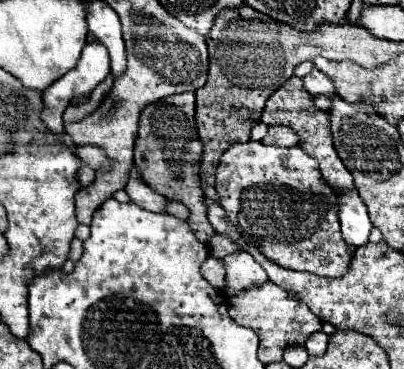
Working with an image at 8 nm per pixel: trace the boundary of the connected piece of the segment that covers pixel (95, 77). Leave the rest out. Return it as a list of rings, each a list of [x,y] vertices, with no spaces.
[[[88,43],[84,49],[82,49],[82,55],[78,59],[78,65],[68,71],[64,77],[60,77],[58,81],[54,81],[46,91],[44,91],[44,103],[46,103],[46,111],[42,115],[44,123],[50,127],[52,133],[60,135],[62,137],[62,113],[64,109],[70,105],[70,101],[76,97],[76,95],[86,95],[86,93],[92,93],[92,89],[102,83],[110,73],[110,57],[108,57],[108,49],[102,45],[102,43]]]

